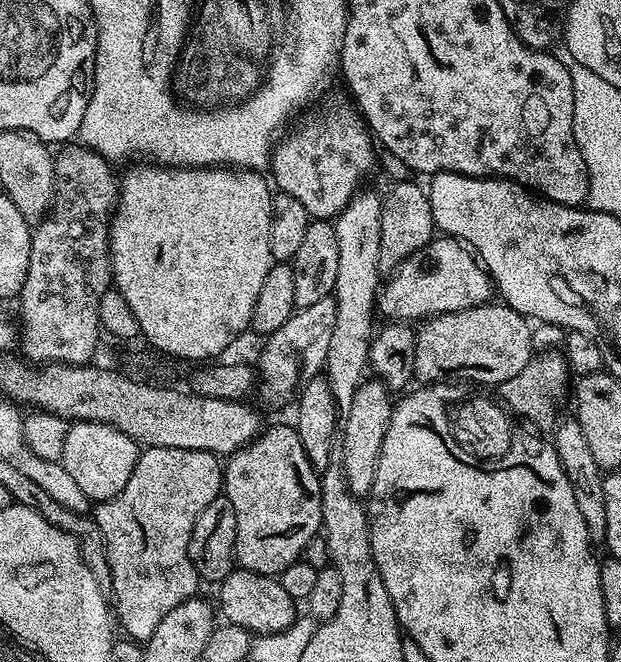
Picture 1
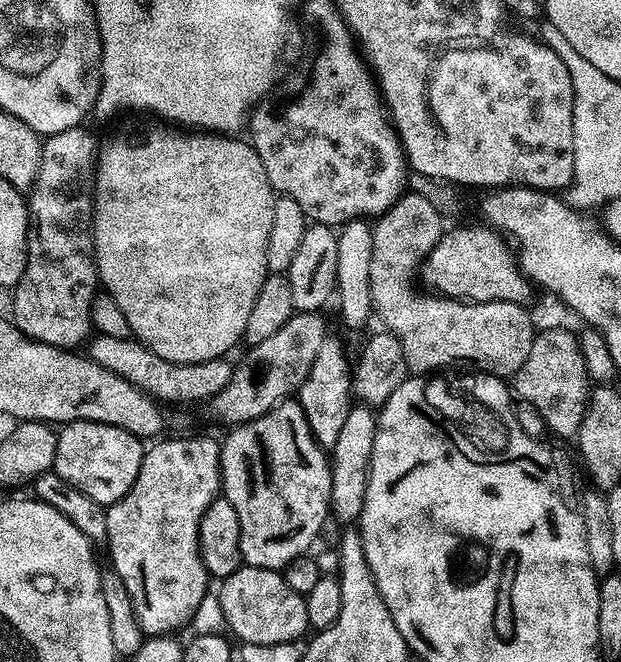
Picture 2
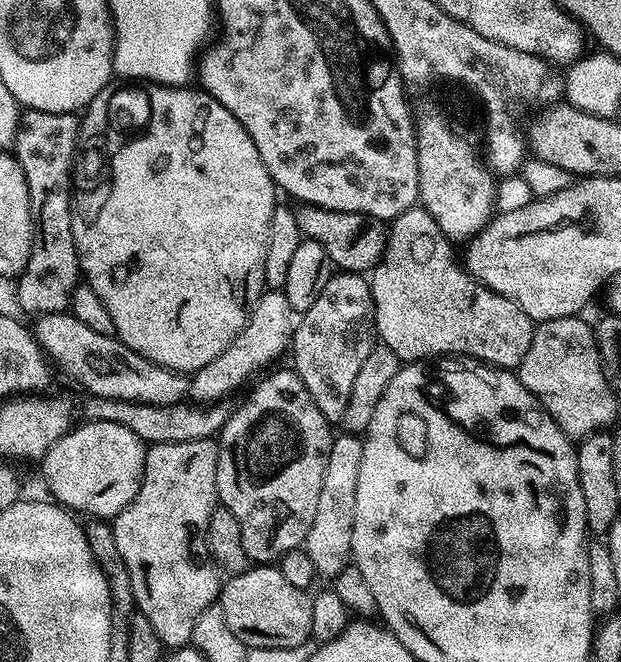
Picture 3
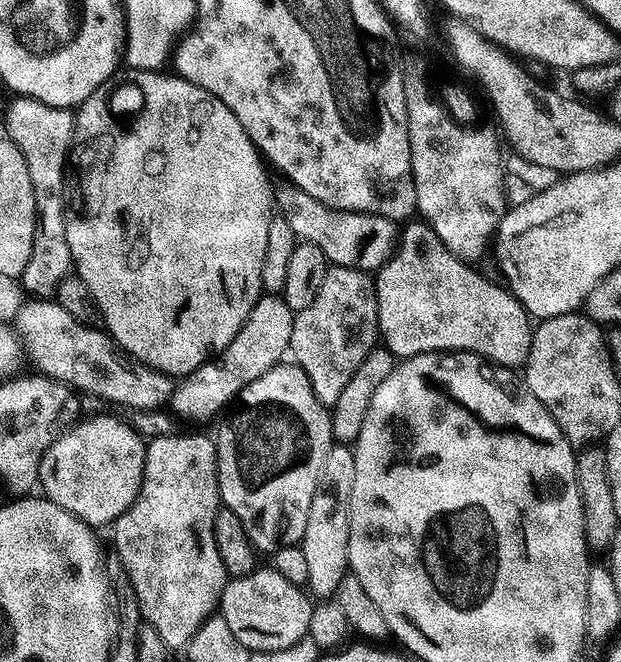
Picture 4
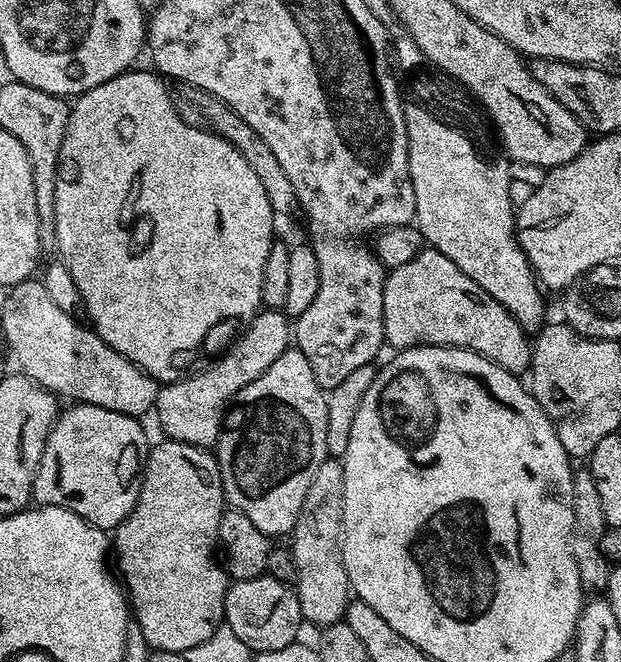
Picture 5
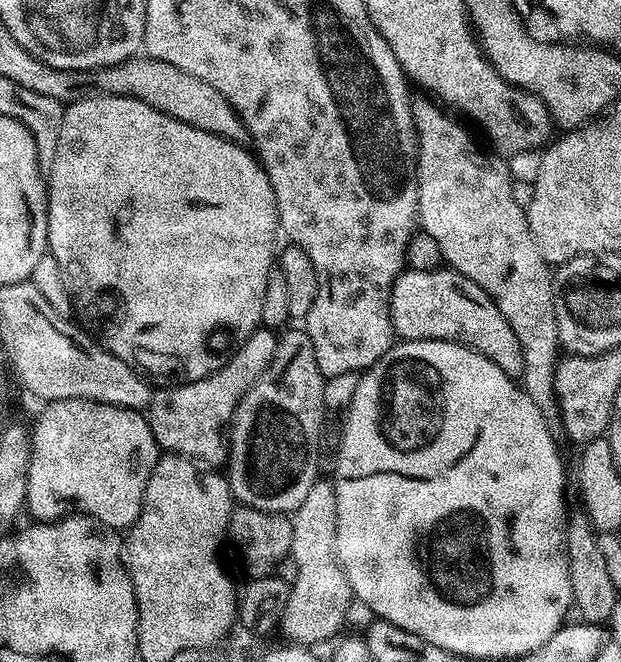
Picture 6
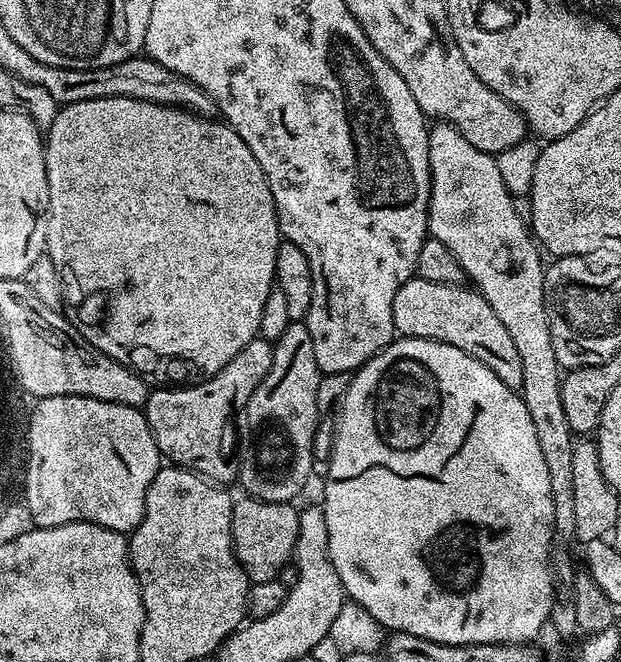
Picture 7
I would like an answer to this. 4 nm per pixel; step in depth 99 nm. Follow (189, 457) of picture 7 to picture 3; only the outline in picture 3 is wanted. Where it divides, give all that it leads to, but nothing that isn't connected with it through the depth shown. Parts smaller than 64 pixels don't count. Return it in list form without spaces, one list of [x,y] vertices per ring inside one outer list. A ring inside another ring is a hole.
[[[265,290],[258,298],[256,305],[252,307],[252,312],[248,316],[248,321],[243,330],[234,338],[234,342],[230,342],[230,346],[226,350],[222,350],[222,354],[218,354],[218,358],[214,358],[214,362],[210,362],[206,366],[202,366],[191,377],[190,380],[190,396],[196,402],[211,402],[214,400],[223,400],[231,397],[232,391],[247,378],[251,372],[258,368],[264,367],[266,364],[272,363],[278,356],[289,351],[292,343],[292,335],[296,333],[298,323],[298,314],[294,310],[294,306],[290,306],[290,298],[286,298],[283,290]]]

